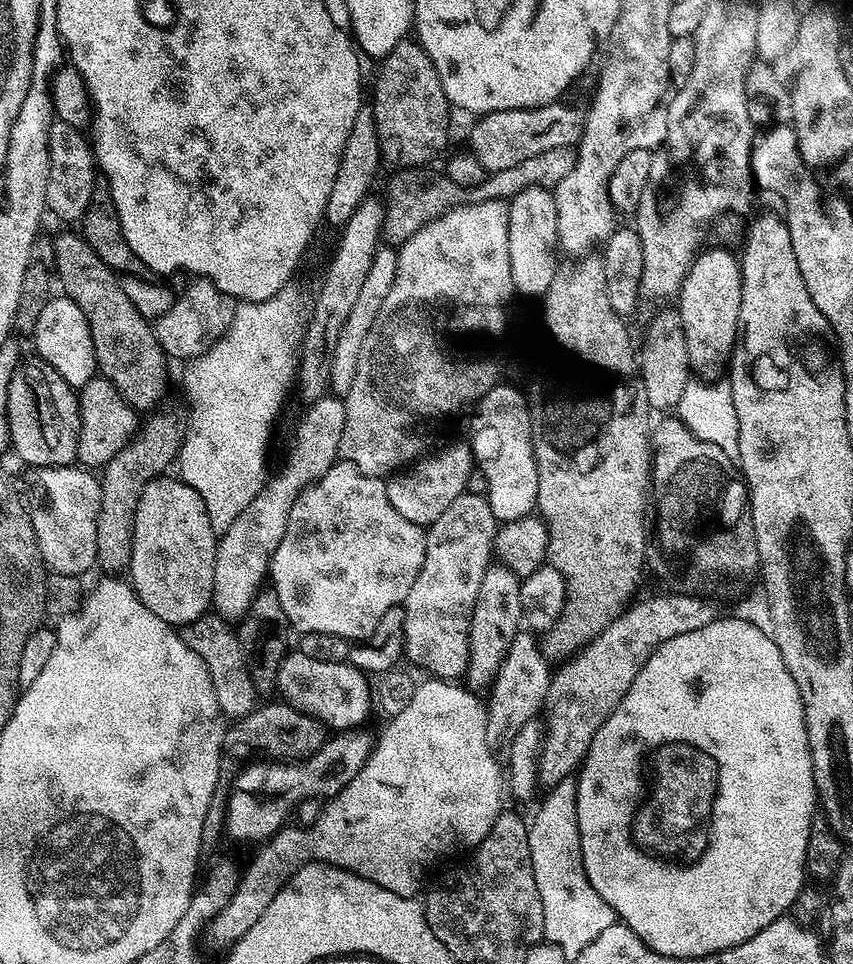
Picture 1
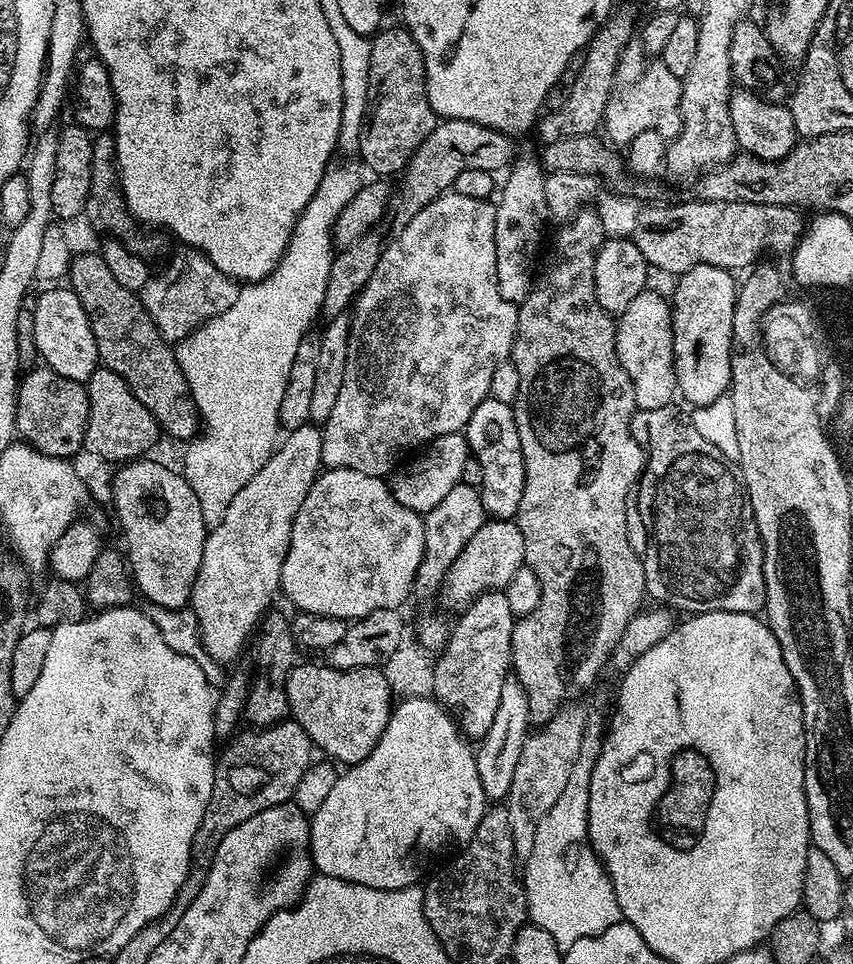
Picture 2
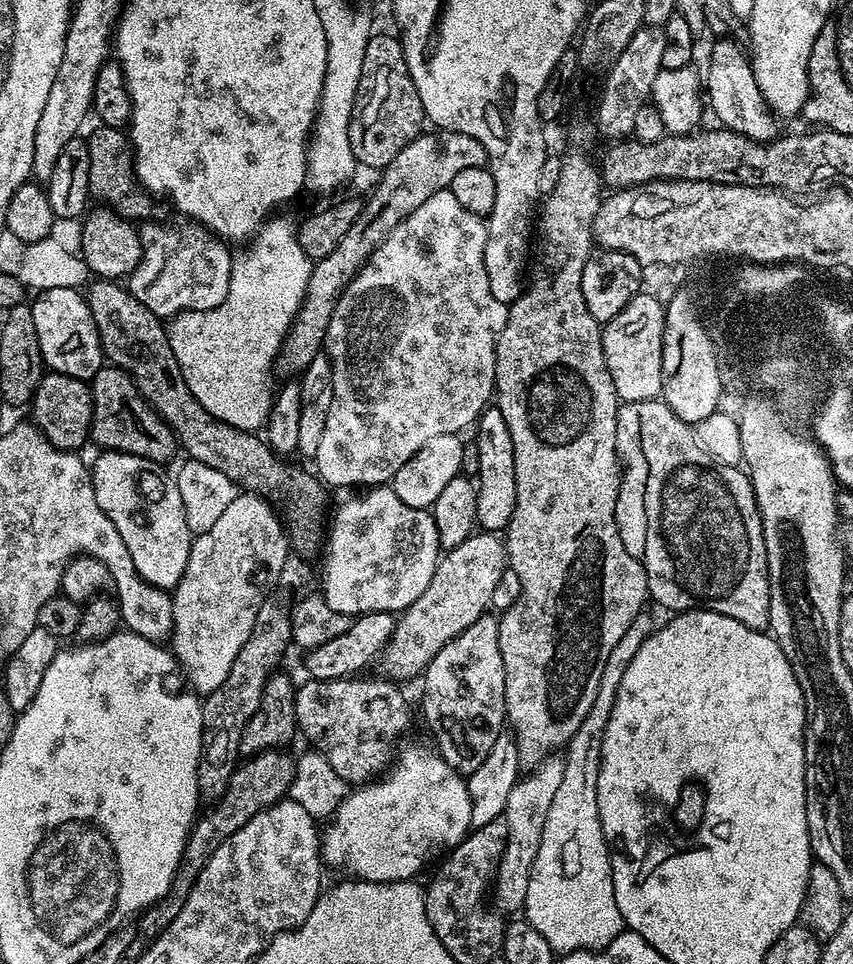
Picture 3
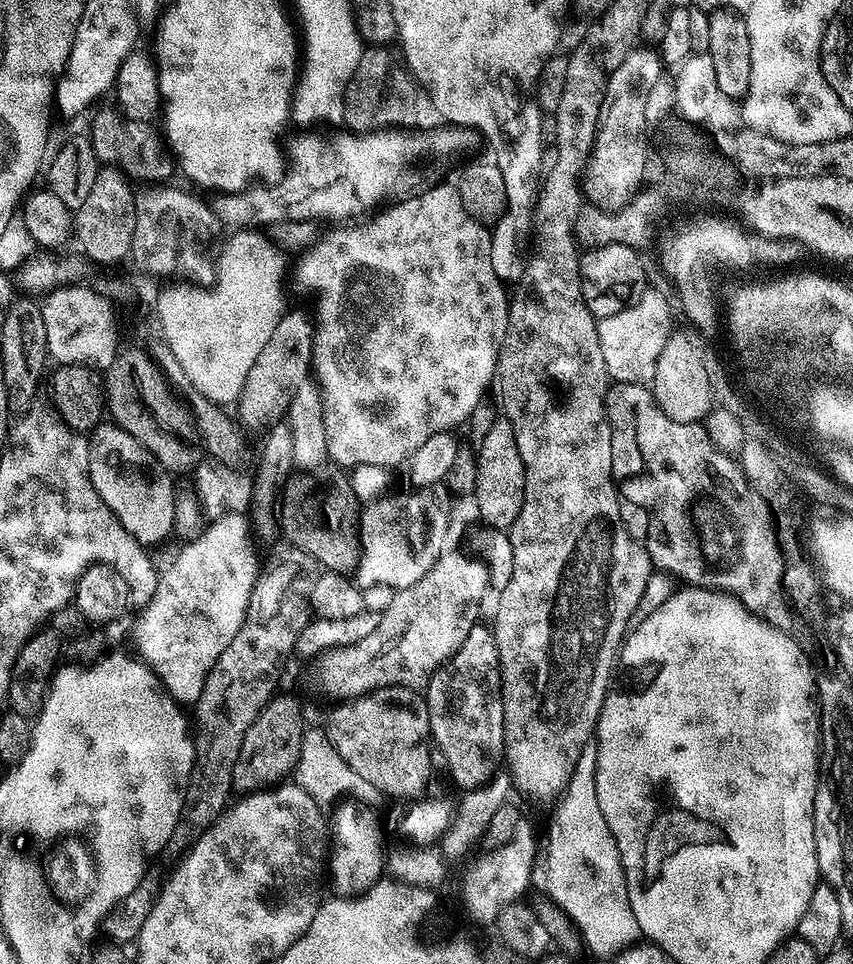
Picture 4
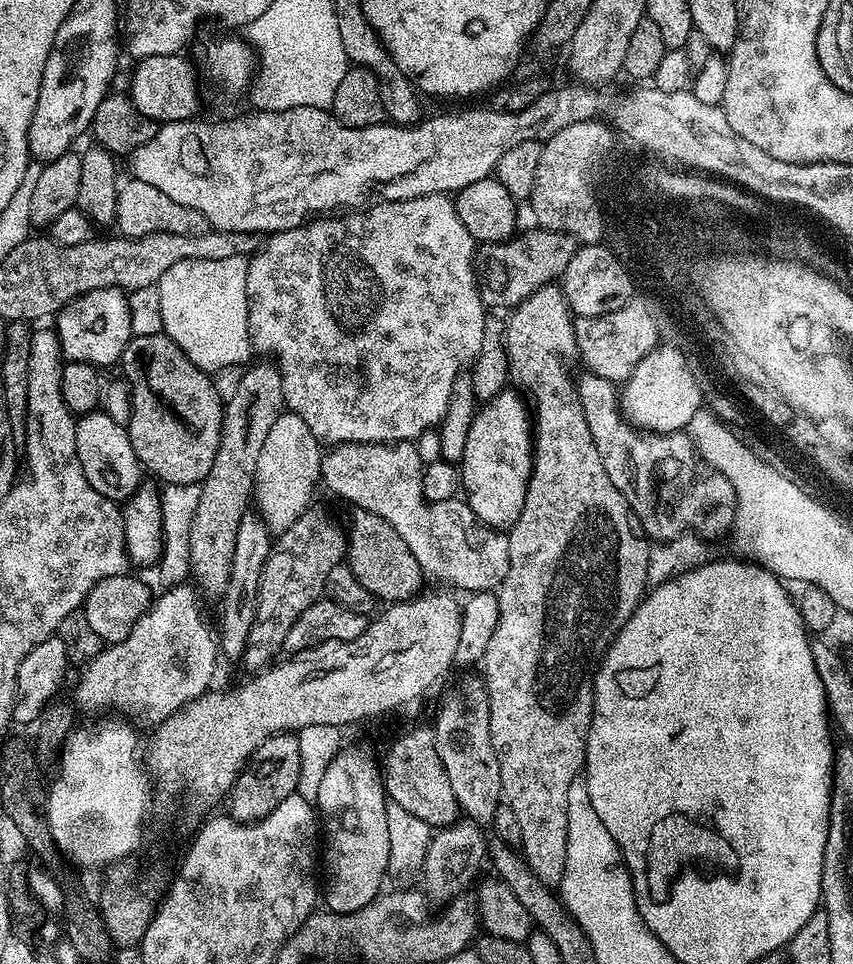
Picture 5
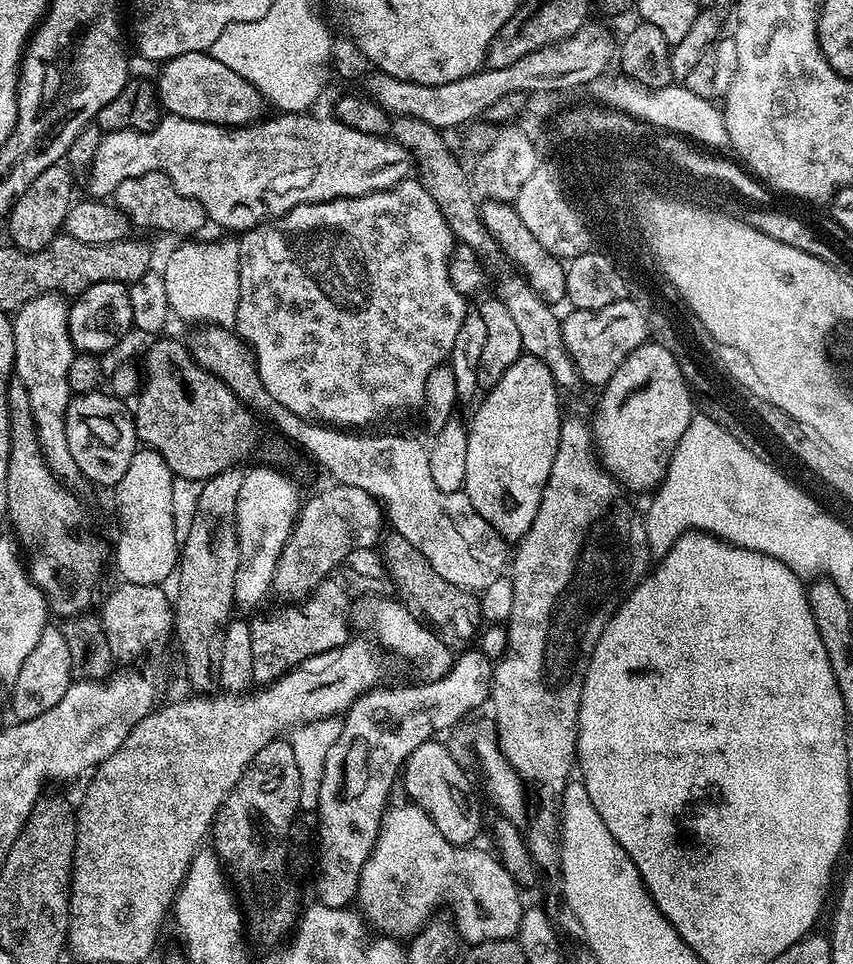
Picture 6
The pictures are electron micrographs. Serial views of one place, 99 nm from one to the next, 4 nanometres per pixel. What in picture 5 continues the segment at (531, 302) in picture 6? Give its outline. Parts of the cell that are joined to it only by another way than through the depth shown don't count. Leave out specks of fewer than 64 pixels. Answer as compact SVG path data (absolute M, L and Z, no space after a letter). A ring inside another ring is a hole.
M600 376L579 377L576 392L586 414L586 426L590 426L590 438L594 438L594 446L598 446L598 458L602 458L610 482L614 482L622 498L626 498L649 541L678 540L693 532L711 542L733 531L738 515L734 486L730 486L721 472L705 467L687 431L637 430L622 411L617 385Z

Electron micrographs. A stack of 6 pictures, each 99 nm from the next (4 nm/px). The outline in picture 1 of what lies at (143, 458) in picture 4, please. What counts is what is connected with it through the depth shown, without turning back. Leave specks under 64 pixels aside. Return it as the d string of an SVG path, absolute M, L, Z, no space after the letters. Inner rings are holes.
M179 478L150 481L142 489L133 516L129 581L143 605L175 628L184 628L211 607L218 529L210 522L206 502Z

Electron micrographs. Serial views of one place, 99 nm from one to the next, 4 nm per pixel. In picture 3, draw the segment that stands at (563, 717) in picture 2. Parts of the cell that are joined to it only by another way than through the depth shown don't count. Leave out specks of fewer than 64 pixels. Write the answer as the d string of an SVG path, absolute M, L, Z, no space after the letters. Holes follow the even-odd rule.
M560 754L546 756L533 768L536 768L533 772L525 771L517 779L516 785L510 790L510 798L506 798L504 807L503 817L508 824L508 841L500 859L500 866L496 869L494 881L497 904L495 907L504 914L519 913L523 909L526 886L530 886L534 858L538 858L538 846L542 842L542 826L546 826L546 814L550 810L550 802L554 802L554 790L558 790L562 782L564 756Z

